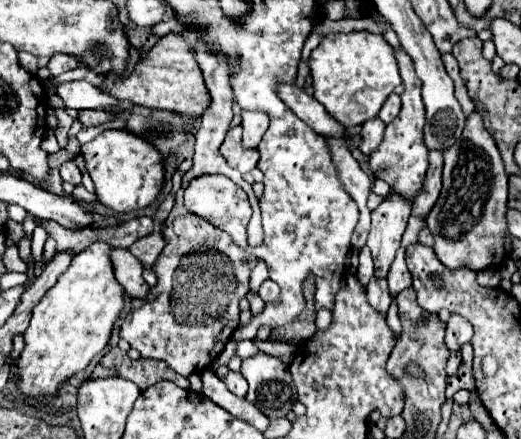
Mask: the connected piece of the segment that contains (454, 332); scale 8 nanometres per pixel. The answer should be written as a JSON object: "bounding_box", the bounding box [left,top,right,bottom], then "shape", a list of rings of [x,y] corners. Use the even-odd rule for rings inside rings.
{"bounding_box":[446,314,472,350],"shape":[[[452,314],[446,328],[446,346],[450,350],[460,350],[460,346],[470,340],[472,340],[472,324],[466,322],[464,316]]]}

